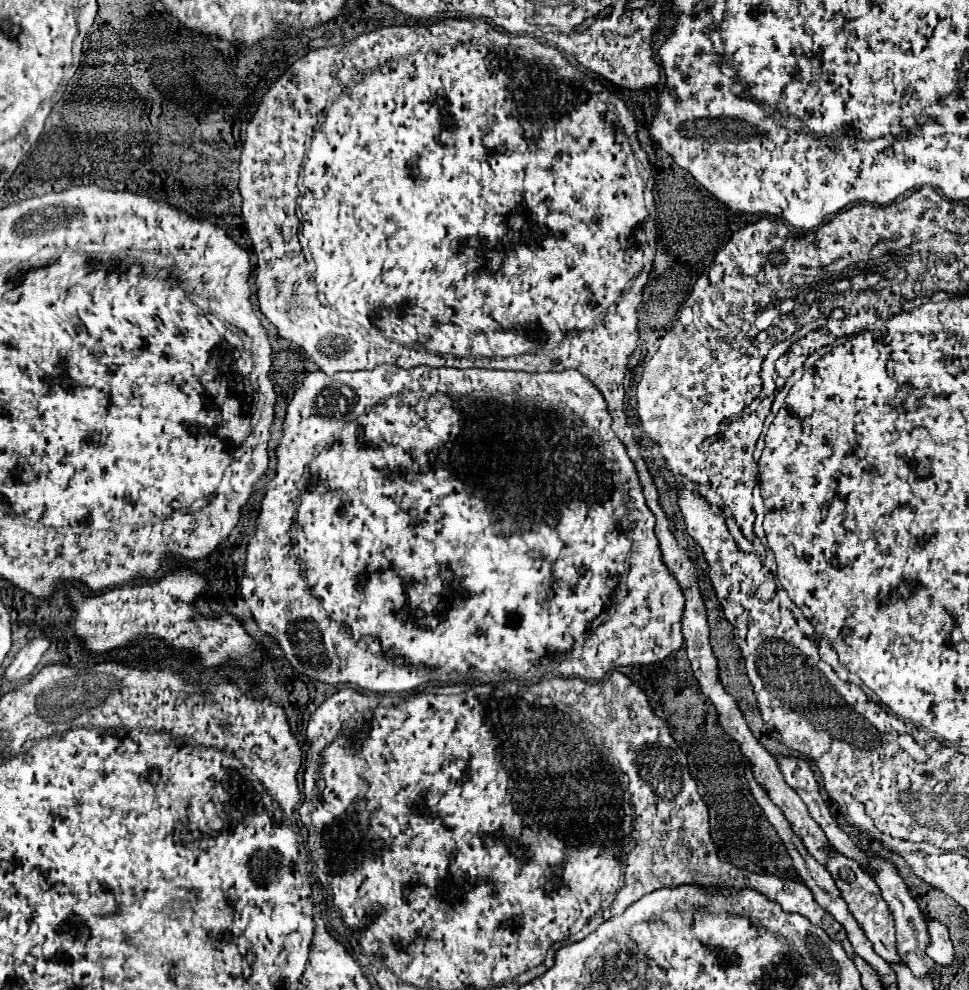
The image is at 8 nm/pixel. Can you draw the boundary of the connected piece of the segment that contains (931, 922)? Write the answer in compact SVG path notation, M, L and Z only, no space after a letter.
M923 915L927 923L927 933L929 933L929 945L927 945L927 955L939 963L939 965L949 965L953 961L953 943L949 939L947 927L929 915Z

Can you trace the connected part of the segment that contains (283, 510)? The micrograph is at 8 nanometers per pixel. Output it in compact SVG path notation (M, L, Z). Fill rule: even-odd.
M481 357L481 367L486 369L479 366L468 366L475 369L401 369L395 365L379 365L371 371L345 371L331 377L327 377L323 371L313 371L295 391L283 421L283 437L275 449L277 473L267 485L263 515L259 515L255 537L249 539L247 567L241 577L241 595L249 603L259 629L279 641L285 657L299 673L305 673L311 679L319 679L323 683L355 683L361 689L373 693L403 693L415 689L409 685L421 685L429 681L456 684L459 675L465 676L470 683L519 679L519 683L537 685L545 679L555 677L604 681L605 674L610 675L615 667L661 663L683 647L683 593L659 559L659 545L653 533L655 517L645 505L639 477L631 459L627 457L625 445L611 431L611 415L601 391L595 389L595 385L581 377L581 373L575 369L559 373L493 371L501 369L501 366L497 366L497 357L493 361L490 358ZM349 421L355 421L355 425L351 425L351 429L347 429L347 433L339 437ZM375 459L379 461L379 467L373 469L371 463L375 463Z

